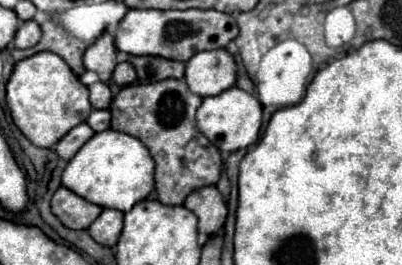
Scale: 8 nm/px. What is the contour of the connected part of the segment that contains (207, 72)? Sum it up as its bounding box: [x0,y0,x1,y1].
[185,49,235,97]

